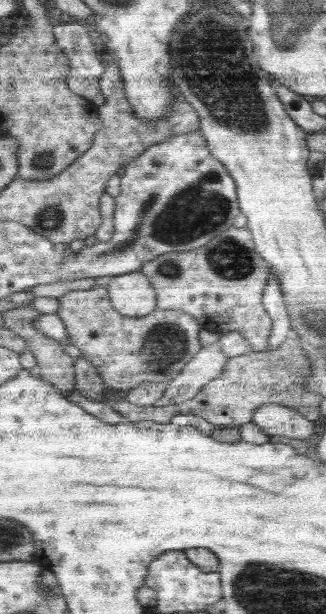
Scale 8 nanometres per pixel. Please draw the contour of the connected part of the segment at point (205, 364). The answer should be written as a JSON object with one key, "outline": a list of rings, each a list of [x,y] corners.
{"outline":[[[219,343],[202,347],[191,361],[172,379],[163,395],[154,400],[155,407],[180,404],[199,393],[199,390],[212,379],[215,379],[231,358],[219,349]]]}

